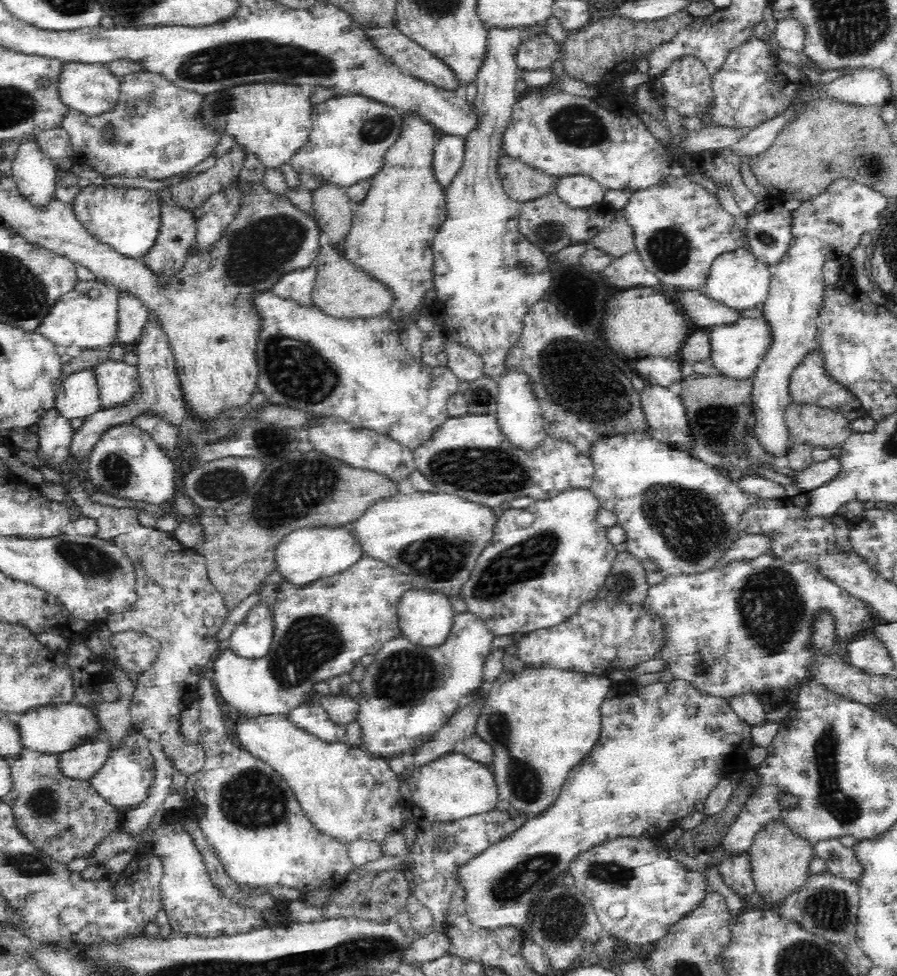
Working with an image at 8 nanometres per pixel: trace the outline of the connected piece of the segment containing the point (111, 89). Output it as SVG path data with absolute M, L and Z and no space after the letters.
M64 61L61 65L58 90L62 102L70 111L78 111L86 116L94 116L115 107L121 93L121 81L102 63Z

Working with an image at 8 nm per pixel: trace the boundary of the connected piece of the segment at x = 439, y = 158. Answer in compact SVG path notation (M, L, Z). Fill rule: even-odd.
M444 134L439 138L434 152L434 171L438 175L438 182L442 183L444 188L462 168L464 156L466 156L465 137Z

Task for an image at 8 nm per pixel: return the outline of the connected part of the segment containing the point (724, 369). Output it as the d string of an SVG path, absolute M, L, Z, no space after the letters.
M766 315L756 318L738 317L729 323L715 324L710 332L711 358L720 373L732 377L747 377L758 369L759 364L770 353L774 333Z

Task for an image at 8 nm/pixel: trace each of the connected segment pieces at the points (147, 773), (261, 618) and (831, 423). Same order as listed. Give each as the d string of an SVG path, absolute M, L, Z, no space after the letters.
M133 721L123 730L118 744L111 749L104 764L91 776L94 788L118 808L136 806L148 798L150 788L156 780L157 760L153 754L153 740L146 736Z
M260 598L256 605L252 606L240 624L233 629L227 640L223 641L225 649L230 649L234 654L244 658L258 658L267 654L272 646L274 634L276 634L276 605L275 600L268 601Z
M788 401L783 408L783 421L790 438L794 441L804 442L812 446L833 447L842 446L843 440L851 434L850 419L843 413L830 407L824 407L816 403Z

